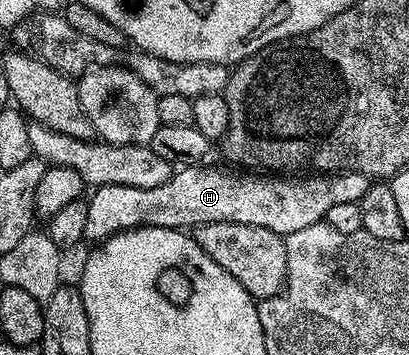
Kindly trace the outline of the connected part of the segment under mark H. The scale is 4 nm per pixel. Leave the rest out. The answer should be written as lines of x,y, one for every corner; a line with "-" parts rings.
184,165
173,174
170,181
166,181
166,185
158,185
155,189
130,189
130,185
106,185
105,187
95,188
91,192
92,199
87,200
88,214
86,218
85,240
103,241
116,235
120,231
129,231
132,227
174,227
177,229
195,229
206,225
208,222
237,222
240,225
261,226
262,229
272,230
274,233
287,237
290,233
294,233
298,229
306,229
306,225
314,225
324,220
326,213
330,213
333,205
343,205
344,202
359,203
360,198
366,193
366,189
370,186
369,176
362,173
354,173
346,171
343,173
328,173
323,177
312,177
316,179
296,179
291,183
290,180
284,179
288,177
273,177
271,174
264,173
236,173
240,175
231,175
228,171
219,171
216,167
208,167
209,165

